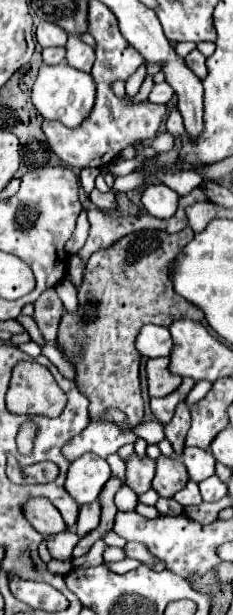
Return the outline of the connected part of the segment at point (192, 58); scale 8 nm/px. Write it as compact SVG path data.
M199 50L189 52L189 56L186 56L184 60L201 80L205 78L205 56L203 56Z

